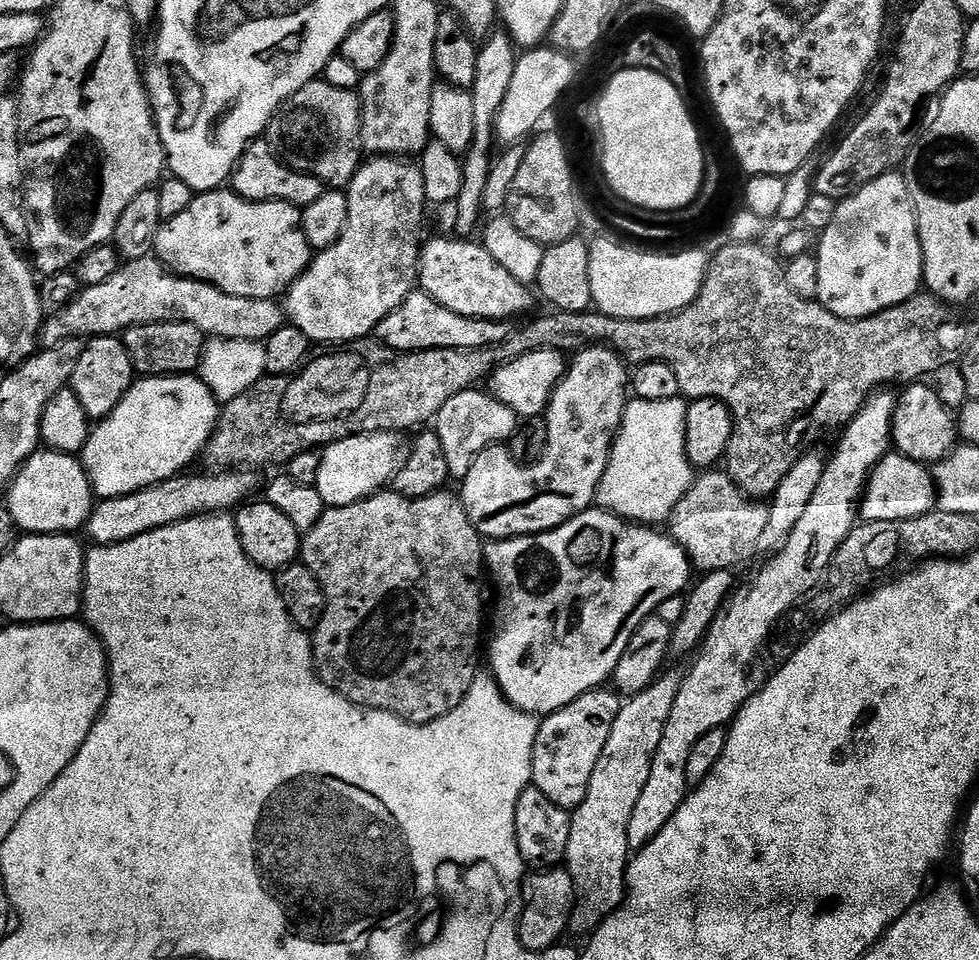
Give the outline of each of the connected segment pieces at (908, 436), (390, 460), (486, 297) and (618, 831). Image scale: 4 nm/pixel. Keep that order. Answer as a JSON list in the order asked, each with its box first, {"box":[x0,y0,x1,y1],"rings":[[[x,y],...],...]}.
[{"box":[891,382,958,466],"rings":[[[912,382],[904,393],[896,396],[896,409],[892,415],[891,447],[899,455],[917,460],[925,466],[934,466],[944,460],[958,443],[958,420],[944,400],[928,382]]]},{"box":[314,431,398,507],"rings":[[[393,431],[370,432],[342,438],[323,449],[314,487],[327,507],[352,505],[378,491],[392,479],[398,468],[395,461],[398,442]]]},{"box":[418,236,535,321],"rings":[[[449,236],[428,239],[421,247],[418,269],[419,287],[444,308],[465,317],[509,321],[526,313],[534,304],[535,293],[496,262],[483,243]]]},{"box":[563,671,683,933],"rings":[[[681,671],[667,672],[621,705],[592,772],[585,800],[571,815],[569,844],[563,859],[570,878],[576,884],[576,903],[568,915],[569,933],[595,932],[625,898],[626,873],[630,863],[627,828],[636,802],[648,782],[653,758],[683,679]]]}]

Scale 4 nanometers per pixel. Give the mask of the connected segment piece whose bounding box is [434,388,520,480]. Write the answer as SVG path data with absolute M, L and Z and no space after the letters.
M480 388L462 390L448 398L436 414L434 431L439 436L451 477L464 479L474 458L487 447L508 441L519 424L515 411L492 393L484 394Z

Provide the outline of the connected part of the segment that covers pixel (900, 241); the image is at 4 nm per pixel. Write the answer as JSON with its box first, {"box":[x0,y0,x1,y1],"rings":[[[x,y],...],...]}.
{"box":[814,171,924,320],"rings":[[[899,171],[886,172],[881,176],[849,191],[837,203],[834,214],[824,231],[819,233],[820,245],[815,245],[814,255],[818,262],[818,294],[821,306],[838,318],[861,320],[878,314],[887,308],[906,302],[921,291],[924,282],[924,255],[918,234],[916,211],[910,198],[903,175]]]}

